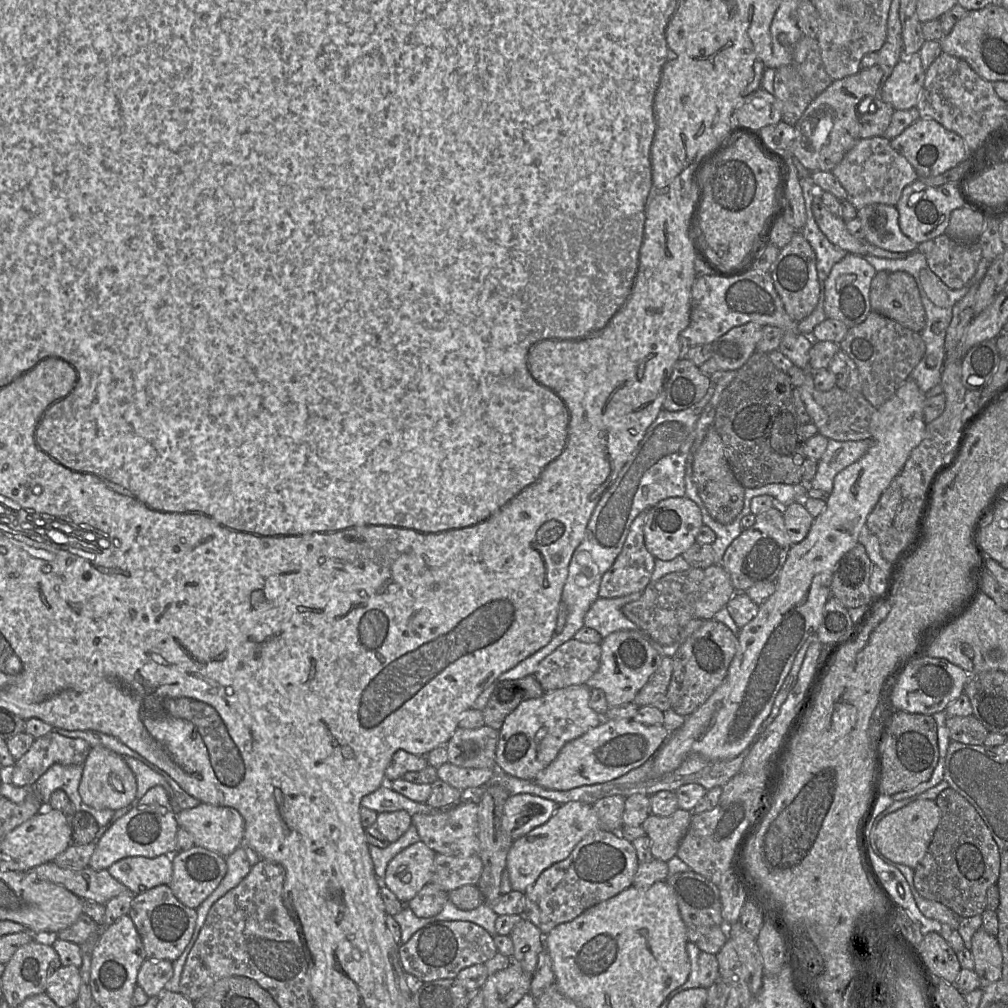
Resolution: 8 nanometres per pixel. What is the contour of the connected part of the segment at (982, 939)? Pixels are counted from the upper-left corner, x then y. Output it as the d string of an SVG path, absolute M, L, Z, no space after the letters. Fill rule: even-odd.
M982 928L977 930L972 937L970 952L981 987L986 987L1001 977L1003 958L996 937Z

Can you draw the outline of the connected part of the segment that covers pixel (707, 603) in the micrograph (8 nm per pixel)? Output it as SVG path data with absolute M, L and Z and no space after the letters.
M721 564L704 569L704 580L700 596L695 604L694 617L703 620L714 619L715 614L734 596L736 590L728 572Z

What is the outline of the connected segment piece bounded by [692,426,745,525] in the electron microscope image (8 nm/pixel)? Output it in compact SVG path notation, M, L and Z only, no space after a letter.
M711 426L693 456L692 480L698 495L710 516L717 522L727 525L734 521L744 507L745 488L734 476L725 456L721 437Z

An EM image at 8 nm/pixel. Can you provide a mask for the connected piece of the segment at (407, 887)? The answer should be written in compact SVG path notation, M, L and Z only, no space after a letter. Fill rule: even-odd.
M421 840L410 845L388 863L385 885L406 905L431 882L435 855Z

